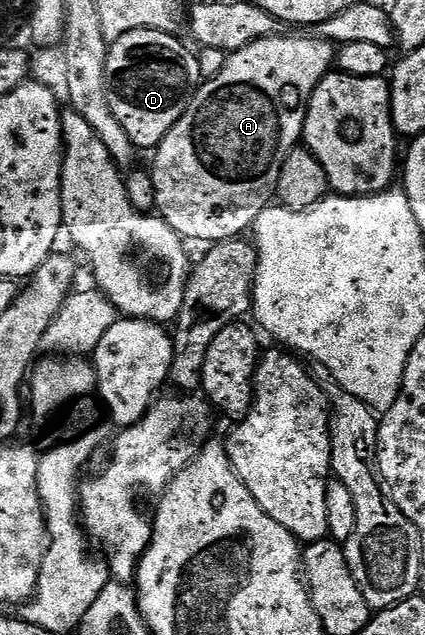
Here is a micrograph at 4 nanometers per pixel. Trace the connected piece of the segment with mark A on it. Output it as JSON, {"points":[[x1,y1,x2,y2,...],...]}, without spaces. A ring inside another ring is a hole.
{"points":[[282,32,273,38,261,38,244,48,233,51,227,57,222,71,216,76,205,79,201,83,203,86,200,87,201,85,199,85,193,91,190,101,186,103,184,116,180,116,180,120,176,120,176,124,170,129,168,136,164,136,164,140,152,154,152,157,154,157,154,166,152,165,154,204,157,213,183,240,195,238,198,242,206,242,205,244,227,242,229,238,245,235,253,227,256,216,260,216,260,212,264,212,264,208,275,201,278,192,278,181,280,180,280,168,284,164,288,152,296,149,302,138,302,129,306,123,306,106,310,103,312,92,318,87,318,82,321,78,325,78,327,74,331,73,335,62,335,43,327,42,325,38,317,36,311,36,311,38,289,38,285,32]]}

